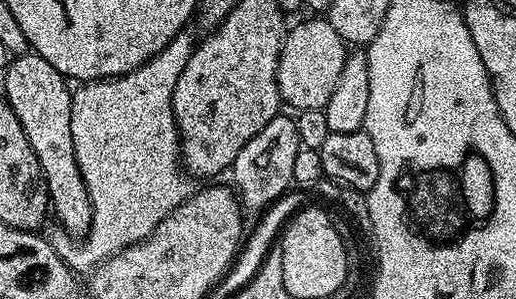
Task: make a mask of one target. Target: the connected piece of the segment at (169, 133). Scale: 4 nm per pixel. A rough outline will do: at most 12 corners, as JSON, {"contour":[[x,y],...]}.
{"contour":[[196,38],[72,94],[92,204],[75,270],[142,242],[195,193],[172,108]]}

